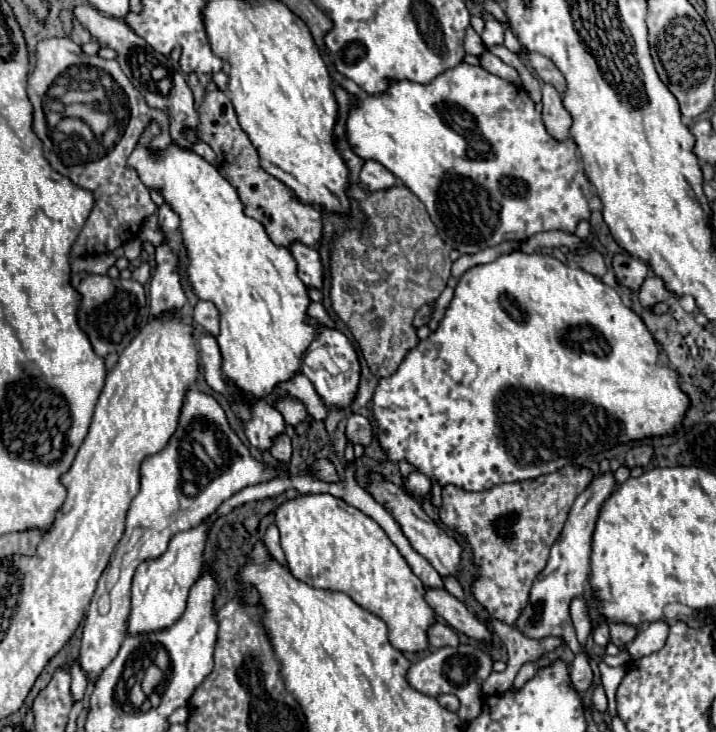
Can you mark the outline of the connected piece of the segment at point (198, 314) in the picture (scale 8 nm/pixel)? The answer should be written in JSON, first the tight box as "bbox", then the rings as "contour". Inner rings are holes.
{"bbox":[193,301,219,337],"contour":[[[199,301],[193,309],[193,319],[207,333],[219,337],[219,311],[215,309],[215,305],[211,305],[211,301]]]}

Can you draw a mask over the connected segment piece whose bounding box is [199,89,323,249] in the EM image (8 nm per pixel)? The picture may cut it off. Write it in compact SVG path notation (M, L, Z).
M219 89L207 91L203 105L199 107L199 115L201 115L199 135L217 153L219 169L227 177L227 181L237 189L237 193L245 205L245 213L249 217L257 219L265 227L271 241L279 247L291 249L291 245L295 241L299 241L307 247L319 247L319 243L323 239L321 211L311 205L299 203L281 181L277 181L275 177L271 177L269 173L265 173L261 169L259 153L253 147L253 143L249 141L249 137L245 135L245 131L241 129L235 109L233 109L231 101L227 99L227 95Z

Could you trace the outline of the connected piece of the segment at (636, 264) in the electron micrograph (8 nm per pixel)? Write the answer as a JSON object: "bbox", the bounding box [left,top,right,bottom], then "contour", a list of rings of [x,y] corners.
{"bbox":[611,253,647,291],"contour":[[[617,253],[611,265],[613,265],[617,281],[629,287],[631,291],[637,291],[647,275],[647,265],[629,253]]]}

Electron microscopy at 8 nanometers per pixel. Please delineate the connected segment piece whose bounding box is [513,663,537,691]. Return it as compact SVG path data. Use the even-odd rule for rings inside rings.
M525 663L523 667L521 667L521 671L517 673L517 677L515 677L515 683L513 683L513 689L515 691L519 691L531 677L535 677L535 673L537 673L537 667L533 665L533 663Z

